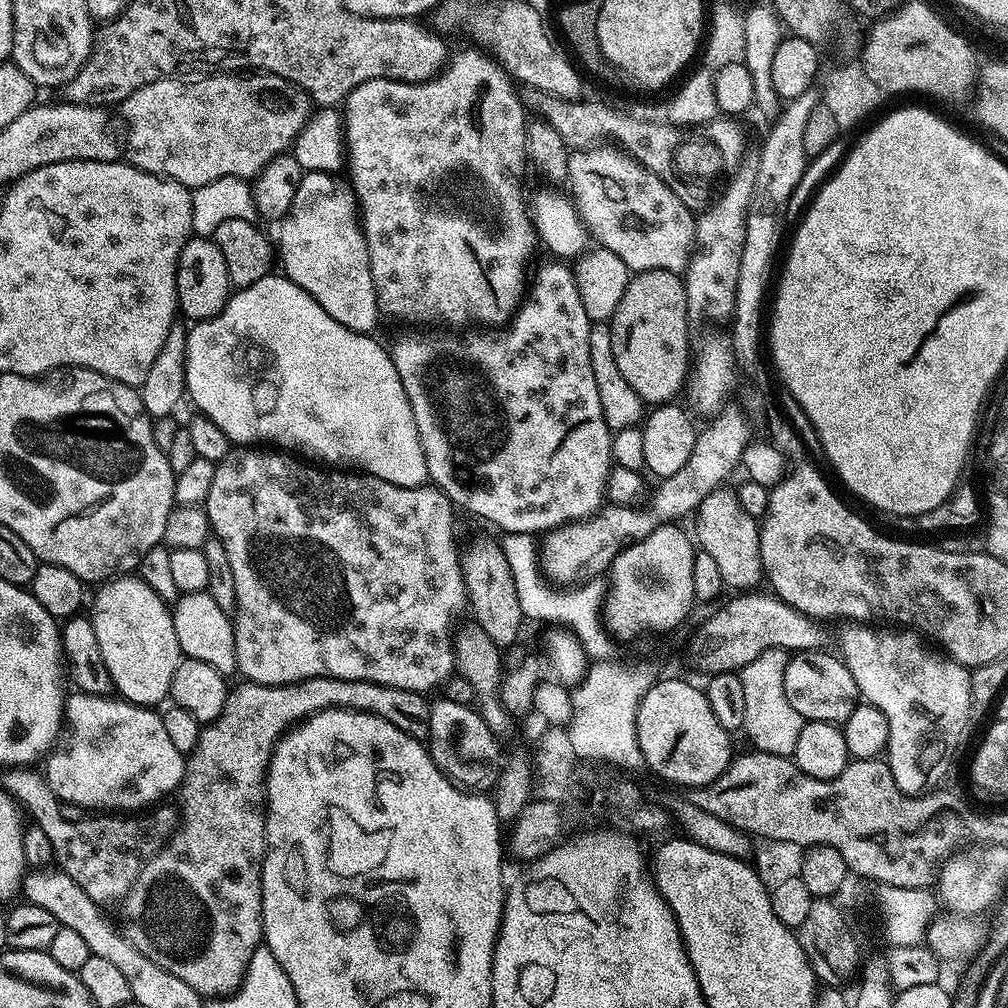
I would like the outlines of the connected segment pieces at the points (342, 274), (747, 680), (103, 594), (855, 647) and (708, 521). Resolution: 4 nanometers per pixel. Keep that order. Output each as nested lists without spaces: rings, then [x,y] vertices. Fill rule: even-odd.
[[[305,172],[302,182],[298,182],[298,190],[294,190],[294,202],[290,206],[288,215],[279,221],[280,228],[280,244],[278,240],[278,260],[284,263],[282,268],[283,275],[289,280],[293,280],[298,286],[302,286],[302,290],[306,290],[306,294],[310,294],[314,298],[314,302],[318,302],[318,306],[322,306],[322,310],[326,310],[326,314],[330,314],[330,318],[334,318],[334,322],[342,322],[342,326],[346,326],[354,332],[363,332],[365,334],[373,331],[372,327],[376,324],[376,319],[382,316],[380,301],[376,298],[376,287],[374,286],[374,278],[370,270],[370,254],[368,253],[368,244],[364,240],[361,221],[358,219],[358,205],[356,203],[356,194],[352,190],[351,183],[347,179],[339,180],[339,175],[330,172]]]
[[[771,648],[762,653],[754,662],[750,662],[746,667],[739,669],[738,675],[742,682],[742,691],[746,698],[746,718],[744,719],[743,735],[748,735],[748,740],[753,749],[766,754],[778,754],[789,758],[795,757],[798,734],[805,725],[802,714],[790,706],[790,698],[786,698],[786,686],[784,685],[784,674],[788,665],[789,653],[782,648]]]
[[[136,574],[117,576],[99,588],[90,619],[113,689],[130,704],[156,706],[159,700],[167,701],[174,670],[178,670],[182,659],[169,605]]]
[[[872,626],[845,628],[848,629],[840,640],[839,651],[858,686],[861,697],[878,710],[882,710],[882,714],[886,714],[888,723],[886,759],[890,766],[890,774],[894,774],[894,782],[898,790],[907,796],[919,796],[935,789],[939,785],[936,783],[948,772],[948,759],[951,758],[952,751],[959,746],[960,739],[968,728],[968,720],[973,719],[970,706],[969,669],[939,651],[931,652],[927,648],[929,645],[911,630],[875,632],[872,629],[875,627]]]
[[[728,486],[715,488],[713,492],[706,494],[706,498],[702,498],[694,513],[695,520],[695,543],[699,551],[710,554],[710,559],[718,565],[725,589],[755,589],[759,585],[756,583],[761,583],[764,574],[760,554],[760,525],[757,517],[742,508],[737,493],[732,488],[728,489]]]

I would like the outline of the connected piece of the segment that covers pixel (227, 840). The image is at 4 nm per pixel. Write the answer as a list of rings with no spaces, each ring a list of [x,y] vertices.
[[[315,676],[301,680],[299,684],[253,684],[240,682],[233,687],[226,698],[226,706],[222,706],[222,714],[210,724],[203,725],[199,729],[200,737],[196,740],[196,749],[192,756],[187,757],[186,771],[182,793],[184,792],[184,808],[182,807],[182,827],[174,836],[164,851],[160,852],[153,860],[148,860],[140,871],[136,885],[127,897],[126,904],[132,907],[132,912],[140,916],[140,937],[135,937],[136,947],[142,949],[150,962],[158,962],[162,970],[170,970],[174,978],[182,978],[186,986],[194,986],[199,996],[205,998],[223,997],[235,992],[239,987],[247,970],[251,955],[256,947],[262,944],[264,939],[264,919],[262,918],[262,870],[264,869],[264,813],[266,811],[266,781],[268,778],[268,764],[272,760],[272,752],[276,749],[276,742],[284,735],[289,726],[309,717],[314,712],[325,712],[328,708],[350,708],[355,712],[369,712],[378,718],[386,718],[390,726],[398,726],[410,738],[427,742],[430,738],[430,700],[423,692],[414,690],[402,690],[398,686],[382,686],[378,682],[366,682],[365,680],[347,680],[346,678],[334,678],[333,676]]]

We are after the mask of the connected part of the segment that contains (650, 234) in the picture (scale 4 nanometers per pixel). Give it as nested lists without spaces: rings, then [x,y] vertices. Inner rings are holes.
[[[610,146],[573,151],[568,158],[566,184],[572,187],[570,194],[576,210],[595,243],[610,250],[610,254],[618,254],[618,258],[626,262],[629,273],[670,270],[683,274],[688,271],[696,246],[696,216],[693,209],[686,207],[682,198],[670,190],[670,186],[666,186],[653,172],[641,167],[631,156]]]

